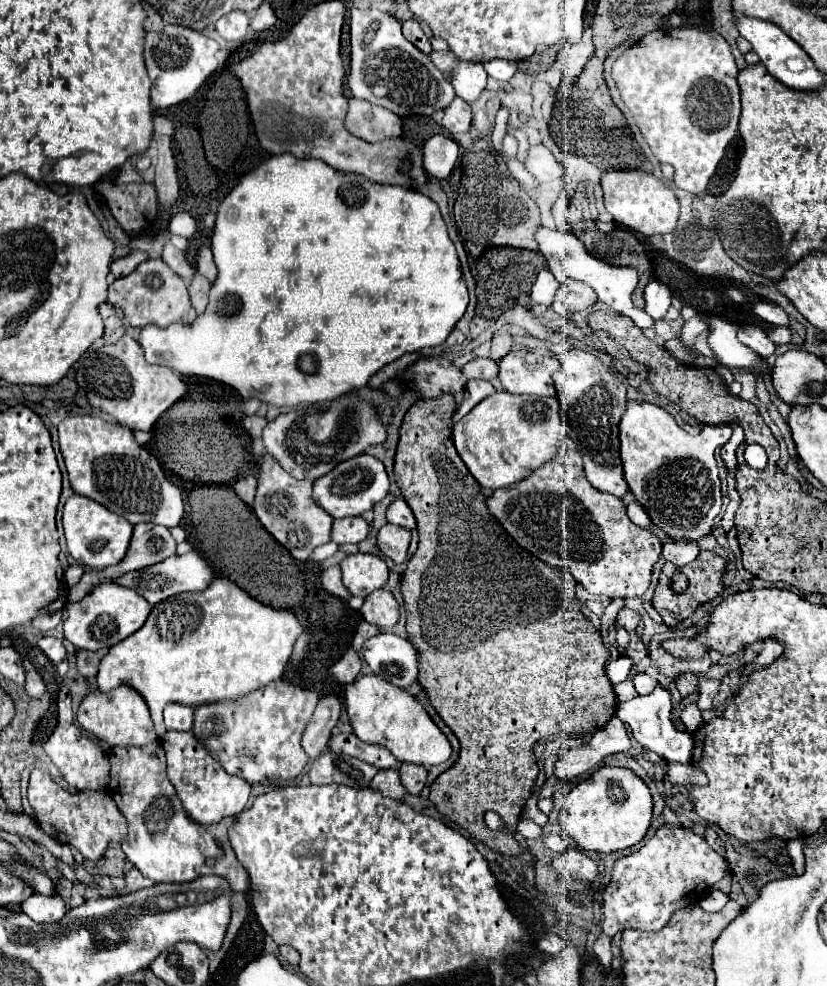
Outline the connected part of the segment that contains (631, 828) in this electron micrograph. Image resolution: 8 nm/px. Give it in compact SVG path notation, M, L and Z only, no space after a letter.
M600 767L578 781L560 809L560 825L582 849L614 853L636 845L646 835L652 821L652 795L646 783L624 767Z

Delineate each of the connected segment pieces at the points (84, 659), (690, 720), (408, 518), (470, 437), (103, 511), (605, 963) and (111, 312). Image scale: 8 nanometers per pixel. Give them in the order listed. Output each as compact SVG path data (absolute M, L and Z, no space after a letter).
M78 651L78 655L76 655L76 667L78 667L80 675L84 675L84 677L96 677L98 675L98 665L100 665L104 653L106 651L96 651L96 653L92 653L92 651Z
M690 703L682 709L682 715L680 715L682 723L688 727L688 731L696 731L700 725L702 725L702 717L700 717L700 709L696 703Z
M398 497L396 501L390 503L386 517L388 517L390 523L400 525L400 527L406 527L406 529L414 529L416 527L414 513L412 513L412 509L408 507L408 503L402 497Z
M496 391L452 427L452 439L458 455L480 487L494 491L522 481L542 463L550 461L556 455L564 427L556 397Z
M72 495L64 503L64 513L62 513L62 525L64 525L64 535L66 535L66 545L68 553L82 565L88 565L92 569L104 569L108 565L116 565L128 549L130 537L132 537L132 525L108 511L104 505L82 497L82 495Z
M604 933L598 935L596 943L594 943L594 955L598 957L598 961L602 963L602 967L610 967L610 961L612 961L612 953L610 953L610 937L606 937Z
M102 303L98 307L98 311L104 319L104 335L100 337L100 341L96 341L96 347L112 345L112 343L116 343L116 339L120 339L124 335L124 331L126 331L124 321L118 317L118 311L110 303Z

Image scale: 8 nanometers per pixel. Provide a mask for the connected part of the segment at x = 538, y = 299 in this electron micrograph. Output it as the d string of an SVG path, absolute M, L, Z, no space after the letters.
M540 271L534 285L532 285L532 291L530 291L530 299L534 303L540 303L540 305L552 305L552 299L554 299L554 293L558 291L558 279L550 273L550 271Z

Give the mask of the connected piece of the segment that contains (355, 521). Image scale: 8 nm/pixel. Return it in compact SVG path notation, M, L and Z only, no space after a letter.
M362 517L336 519L332 525L332 541L340 543L360 543L370 533L368 523Z

